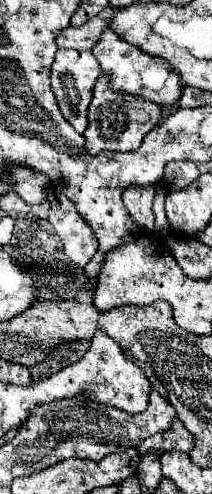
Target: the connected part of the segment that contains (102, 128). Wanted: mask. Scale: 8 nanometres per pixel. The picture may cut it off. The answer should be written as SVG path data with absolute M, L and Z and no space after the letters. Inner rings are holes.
M102 75L94 85L94 95L88 107L88 127L84 131L86 151L90 151L90 155L100 155L100 151L134 151L134 147L140 147L146 133L152 131L160 119L162 109L156 103L110 91L106 87L106 75Z

